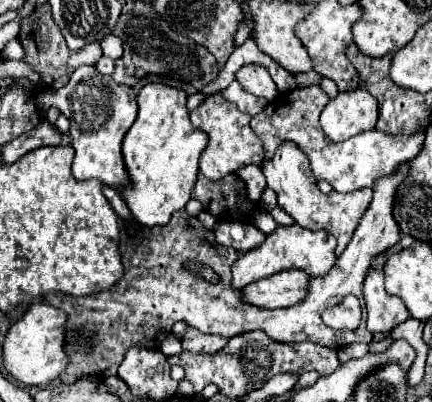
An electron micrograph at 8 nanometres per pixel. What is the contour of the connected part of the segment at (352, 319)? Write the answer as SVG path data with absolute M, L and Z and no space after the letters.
M354 295L346 296L342 302L326 313L322 313L322 321L332 327L332 329L356 329L362 318L362 308L357 297Z

